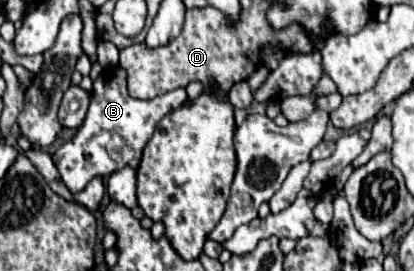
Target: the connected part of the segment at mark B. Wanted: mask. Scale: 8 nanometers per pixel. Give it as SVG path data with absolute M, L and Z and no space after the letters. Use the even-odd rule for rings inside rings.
M122 67L106 69L94 81L94 89L90 93L90 109L88 109L84 123L80 125L80 129L76 131L72 141L66 141L52 155L54 165L58 167L58 171L62 175L62 183L70 191L78 193L94 177L112 175L114 171L118 171L126 165L132 165L136 169L140 163L140 157L142 157L142 149L148 143L148 139L152 137L158 121L164 115L168 115L170 111L174 111L176 107L184 105L186 99L188 99L186 89L174 89L162 97L154 97L148 101L134 99L128 95L128 89L126 89L126 71ZM112 137L114 137L114 143L120 143L120 145L116 145L116 163L114 163L112 153L108 153L108 149L106 149L106 145Z

